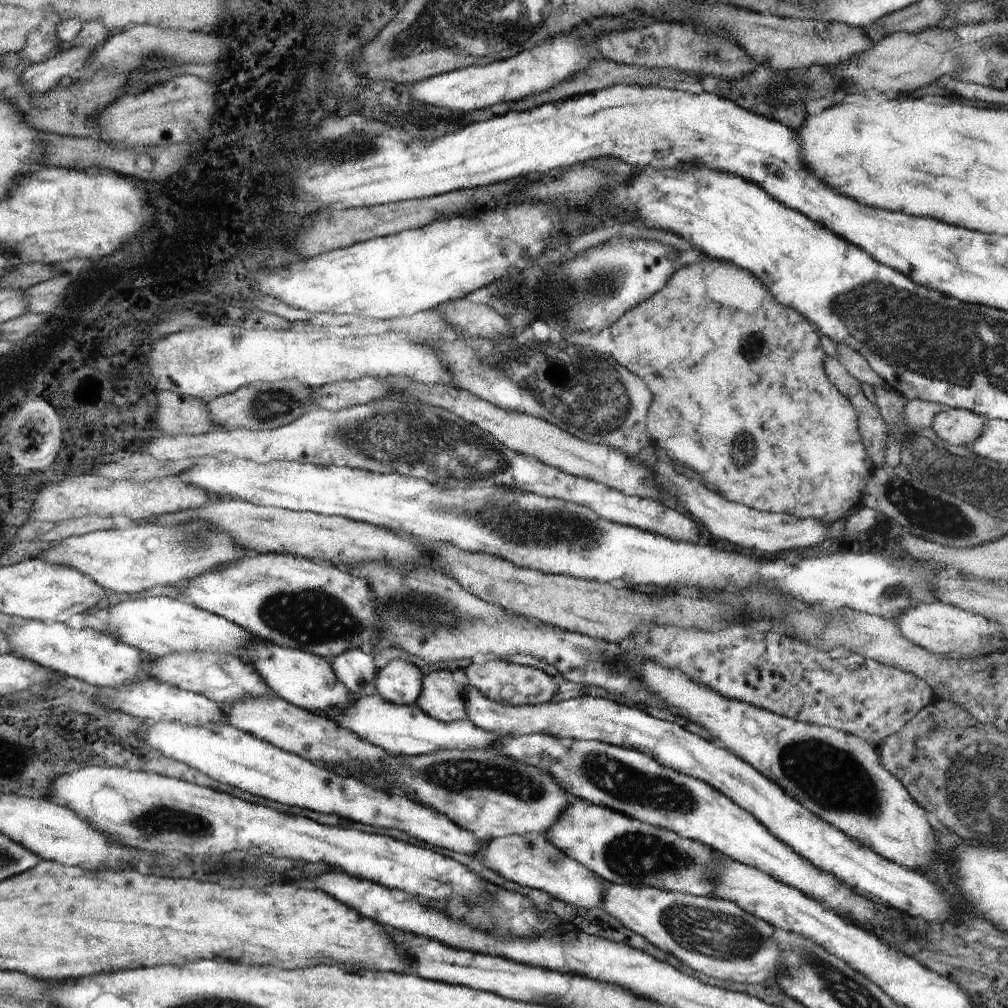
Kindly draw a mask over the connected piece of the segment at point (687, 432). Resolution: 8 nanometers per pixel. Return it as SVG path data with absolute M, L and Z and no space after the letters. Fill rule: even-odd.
M706 257L702 262L681 266L665 288L662 288L657 295L650 296L650 300L642 302L638 308L634 308L634 312L626 312L626 316L622 316L622 320L618 320L618 324L614 324L610 332L616 346L614 348L616 360L638 376L644 376L646 368L646 384L654 388L654 408L650 408L650 436L654 436L651 438L652 444L664 450L678 464L700 474L708 484L718 488L722 497L758 511L788 513L800 518L814 516L832 525L832 522L844 518L854 506L858 506L860 498L864 499L866 492L869 492L875 465L860 440L856 410L850 400L840 394L826 378L824 356L827 355L822 350L816 326L796 310L782 305L773 296L769 286L748 270L730 262L706 260Z

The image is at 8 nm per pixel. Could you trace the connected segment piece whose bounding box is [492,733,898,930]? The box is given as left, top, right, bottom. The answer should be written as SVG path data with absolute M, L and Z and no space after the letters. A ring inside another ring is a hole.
M543 733L500 736L500 740L492 747L514 760L522 760L550 772L571 797L587 804L613 809L633 817L634 820L668 829L679 836L708 845L716 853L756 868L781 884L813 897L821 905L830 906L840 917L846 916L858 926L862 926L864 922L864 926L894 926L894 930L898 930L898 924L874 912L876 906L874 902L870 902L872 898L869 895L859 894L855 888L838 880L834 874L810 864L794 848L774 836L754 814L741 808L726 794L705 781L667 768L646 753L601 741L555 738Z

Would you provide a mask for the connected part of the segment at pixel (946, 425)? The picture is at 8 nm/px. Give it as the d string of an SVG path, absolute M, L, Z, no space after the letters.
M948 407L934 416L932 429L947 444L969 447L980 436L980 432L984 434L986 420L988 418L980 414Z

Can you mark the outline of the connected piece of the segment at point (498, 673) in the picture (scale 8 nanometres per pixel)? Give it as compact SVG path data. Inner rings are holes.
M494 658L484 664L470 664L464 669L468 678L468 685L474 686L480 693L497 703L513 706L536 706L543 703L550 703L554 695L558 693L558 684L554 678L550 678L540 669L514 664L508 660ZM504 686L514 686L514 692L510 698L504 696Z

